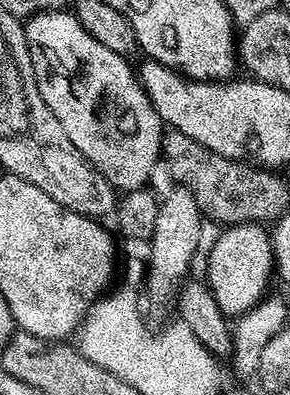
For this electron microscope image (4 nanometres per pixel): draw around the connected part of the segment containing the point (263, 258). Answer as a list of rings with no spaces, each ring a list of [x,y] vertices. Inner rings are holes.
[[[260,223],[227,226],[216,237],[213,249],[208,253],[206,275],[206,284],[225,317],[235,319],[253,309],[264,300],[269,292],[268,280],[274,277],[269,230]]]

